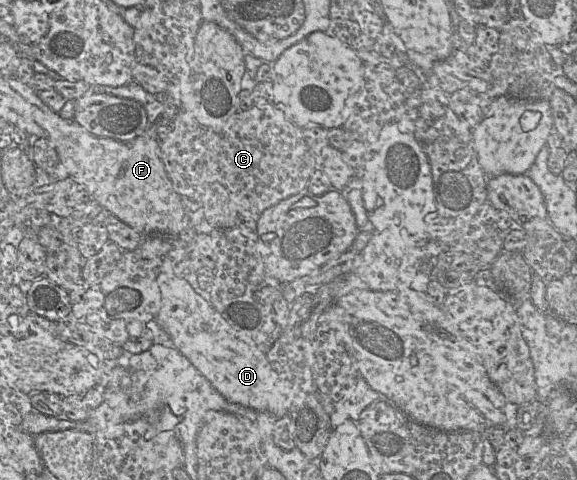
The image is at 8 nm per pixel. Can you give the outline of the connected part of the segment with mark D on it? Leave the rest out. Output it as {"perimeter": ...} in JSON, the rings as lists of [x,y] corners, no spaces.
{"perimeter":[[[159,272],[156,276],[161,292],[161,307],[156,317],[157,324],[168,334],[170,344],[184,355],[211,385],[229,402],[276,417],[288,414],[302,390],[299,384],[281,377],[272,367],[250,337],[234,329],[195,289],[182,277],[173,273]]]}

